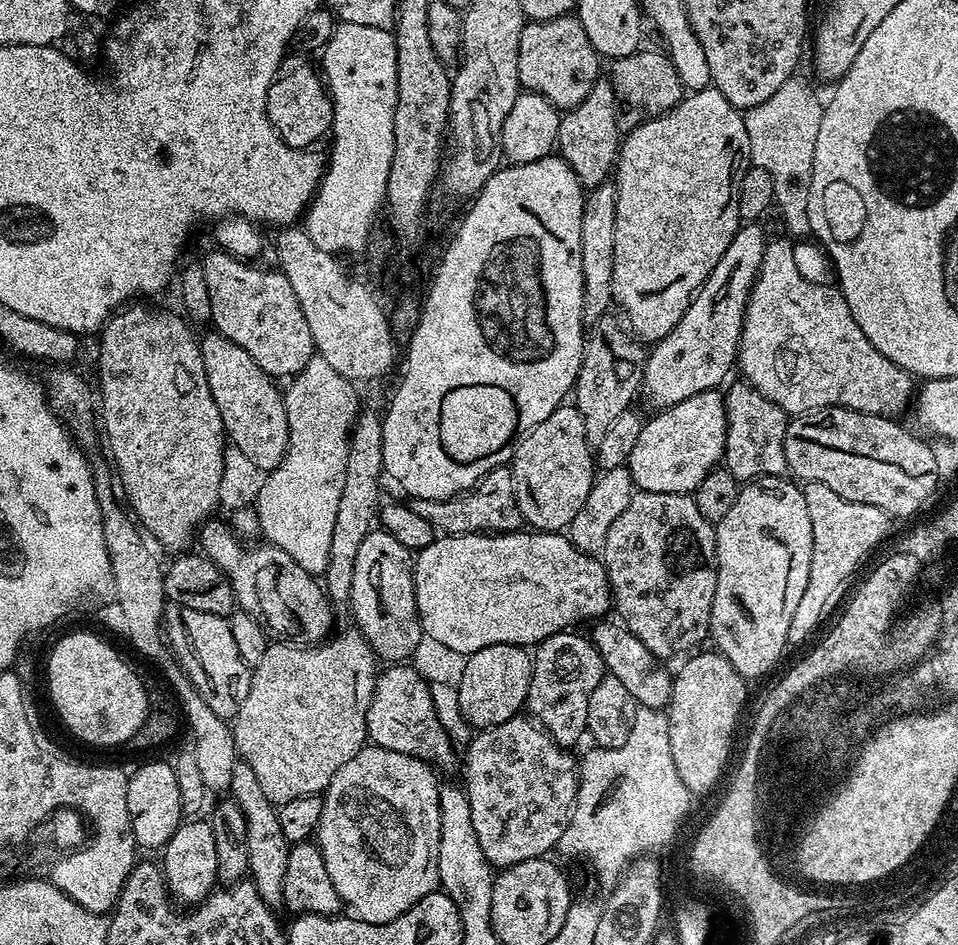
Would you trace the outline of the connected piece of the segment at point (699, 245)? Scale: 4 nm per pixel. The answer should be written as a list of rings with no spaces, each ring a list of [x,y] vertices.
[[[711,86],[703,88],[701,92],[685,95],[679,104],[675,104],[668,112],[642,122],[632,129],[620,141],[620,151],[616,154],[614,165],[614,183],[616,185],[616,217],[614,218],[614,286],[612,298],[615,307],[622,313],[627,327],[632,334],[644,342],[655,342],[670,334],[674,326],[686,314],[689,302],[696,291],[704,285],[706,278],[718,266],[718,258],[726,254],[726,246],[734,238],[734,234],[741,228],[740,211],[738,210],[738,182],[742,182],[744,169],[749,167],[750,138],[746,138],[746,122],[744,112],[736,108],[717,88]]]

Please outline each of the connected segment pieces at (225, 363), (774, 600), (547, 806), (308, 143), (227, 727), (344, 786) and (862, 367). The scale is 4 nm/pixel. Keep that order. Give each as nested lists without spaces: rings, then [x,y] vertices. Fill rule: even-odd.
[[[208,330],[205,336],[199,337],[199,341],[202,366],[206,366],[206,382],[210,386],[210,394],[214,394],[214,402],[218,402],[218,414],[222,414],[227,439],[265,474],[273,472],[283,462],[288,449],[288,423],[283,391],[279,387],[276,389],[277,381],[267,376],[262,366],[258,366],[258,362],[254,362],[254,358],[250,358],[250,354],[242,350],[242,346],[230,342],[230,338],[220,332]]]
[[[784,476],[749,480],[737,491],[726,518],[715,521],[714,527],[718,586],[714,586],[714,606],[710,610],[711,643],[716,643],[715,651],[721,652],[740,676],[764,676],[779,662],[784,648],[789,647],[790,621],[810,578],[814,534],[810,530],[810,510],[806,510],[803,487]]]
[[[518,714],[493,728],[483,729],[482,736],[484,736],[484,756],[469,758],[468,784],[466,783],[468,801],[470,802],[470,818],[474,822],[474,832],[478,834],[478,844],[482,846],[482,852],[486,854],[488,863],[496,870],[512,867],[516,863],[525,862],[527,859],[547,857],[551,853],[551,848],[553,851],[559,845],[562,834],[566,831],[568,825],[572,823],[572,808],[576,805],[576,795],[580,785],[577,757],[575,755],[572,757],[573,753],[569,749],[561,748],[559,744],[555,744],[549,732],[544,731],[535,719],[524,714]]]
[[[296,64],[288,76],[277,75],[266,98],[266,114],[282,142],[291,148],[311,149],[314,138],[323,141],[332,131],[332,100],[317,69],[313,65],[312,68],[308,64]]]
[[[170,660],[164,670],[164,674],[176,694],[181,710],[184,711],[189,730],[196,735],[190,741],[190,747],[194,754],[194,762],[198,766],[198,771],[200,771],[202,782],[206,782],[209,793],[227,793],[230,789],[230,778],[234,778],[234,766],[238,759],[231,723],[218,718],[218,714],[214,714],[214,710],[198,694],[197,688],[189,680],[187,672],[181,668],[177,661]]]
[[[365,746],[338,770],[323,793],[320,853],[334,890],[347,907],[352,907],[355,919],[385,924],[440,888],[441,781],[435,774],[416,756]]]
[[[769,239],[765,243],[760,275],[756,278],[756,285],[744,311],[740,349],[736,354],[738,372],[740,368],[744,375],[741,377],[752,384],[754,390],[770,398],[770,402],[788,413],[789,417],[801,416],[803,412],[813,412],[819,408],[849,408],[862,414],[900,418],[913,403],[914,378],[890,362],[886,354],[878,354],[878,350],[874,350],[870,338],[862,334],[862,326],[854,322],[854,314],[850,314],[850,306],[839,287],[812,285],[800,273],[796,265],[796,252],[792,249],[793,241],[783,239]]]

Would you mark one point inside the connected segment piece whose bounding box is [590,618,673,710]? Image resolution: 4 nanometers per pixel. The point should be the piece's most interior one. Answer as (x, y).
(625, 657)

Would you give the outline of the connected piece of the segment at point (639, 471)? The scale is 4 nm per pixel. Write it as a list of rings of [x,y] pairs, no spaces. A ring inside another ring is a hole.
[[[716,390],[694,394],[694,398],[653,416],[653,420],[645,419],[642,434],[626,461],[633,485],[641,492],[695,493],[702,478],[724,459],[728,419],[723,395]]]

